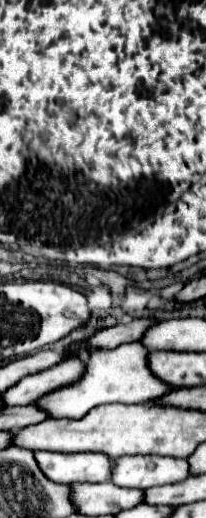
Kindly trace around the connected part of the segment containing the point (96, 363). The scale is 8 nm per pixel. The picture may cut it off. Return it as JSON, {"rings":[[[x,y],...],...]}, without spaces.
{"rings":[[[125,343],[109,351],[97,351],[89,353],[89,359],[85,361],[85,371],[83,375],[65,387],[59,387],[43,397],[39,397],[33,405],[39,407],[41,411],[47,413],[49,419],[59,419],[59,417],[71,417],[71,419],[81,419],[85,413],[89,413],[93,407],[103,405],[103,403],[151,403],[153,399],[161,397],[163,393],[171,391],[167,385],[161,385],[147,367],[145,355],[149,351],[139,345],[139,343]]]}

